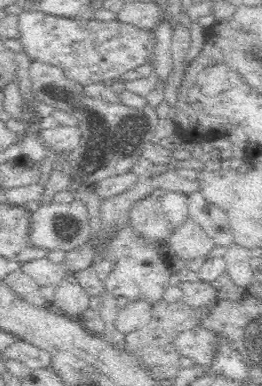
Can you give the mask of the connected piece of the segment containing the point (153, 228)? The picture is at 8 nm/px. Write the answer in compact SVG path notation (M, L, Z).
M159 193L148 195L130 208L129 220L136 230L140 230L151 240L168 239L174 230L170 220L162 211Z

